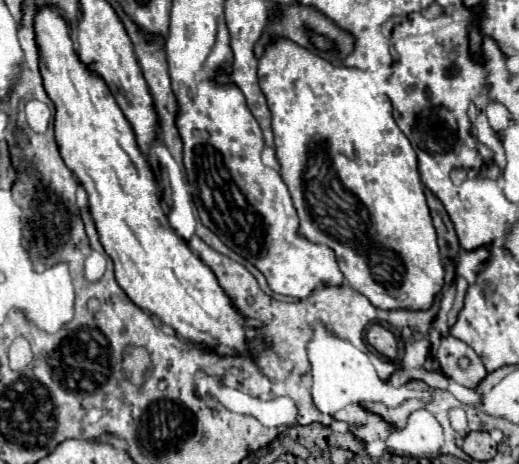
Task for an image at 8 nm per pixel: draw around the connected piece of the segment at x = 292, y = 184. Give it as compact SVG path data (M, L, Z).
M280 40L266 48L264 56L258 64L258 78L260 88L268 100L268 108L272 112L272 132L276 142L276 156L280 162L280 174L292 194L294 208L300 218L300 234L306 236L310 242L322 242L330 246L336 252L340 270L346 278L346 282L360 294L364 294L376 308L380 310L428 310L436 298L436 294L444 286L444 264L440 258L440 248L436 240L436 230L432 228L432 216L428 212L426 196L424 196L424 184L420 176L420 168L416 164L416 152L412 150L408 138L400 132L392 118L392 104L388 96L380 94L378 90L372 90L364 78L362 72L356 68L340 68L332 62L316 56L314 52L296 46L290 40Z

